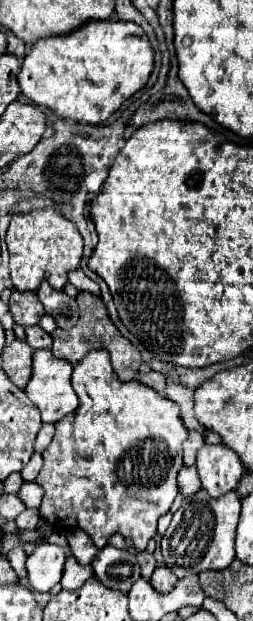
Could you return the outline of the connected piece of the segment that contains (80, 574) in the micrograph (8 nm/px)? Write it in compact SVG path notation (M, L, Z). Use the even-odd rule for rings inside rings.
M73 556L67 558L65 568L63 568L63 578L61 578L61 588L63 590L79 590L85 580L89 580L93 576L91 566L81 566L77 564L77 560Z

